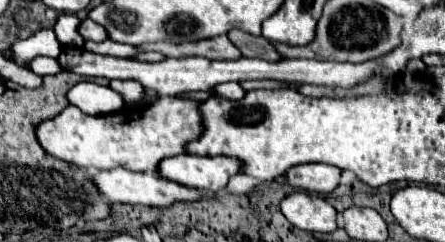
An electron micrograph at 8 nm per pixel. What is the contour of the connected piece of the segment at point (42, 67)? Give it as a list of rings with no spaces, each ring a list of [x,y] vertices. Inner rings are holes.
[[[36,57],[36,59],[30,63],[30,69],[32,69],[34,73],[38,73],[40,77],[44,77],[44,75],[54,75],[54,73],[64,71],[64,69],[58,65],[58,59],[52,59],[52,57]]]

